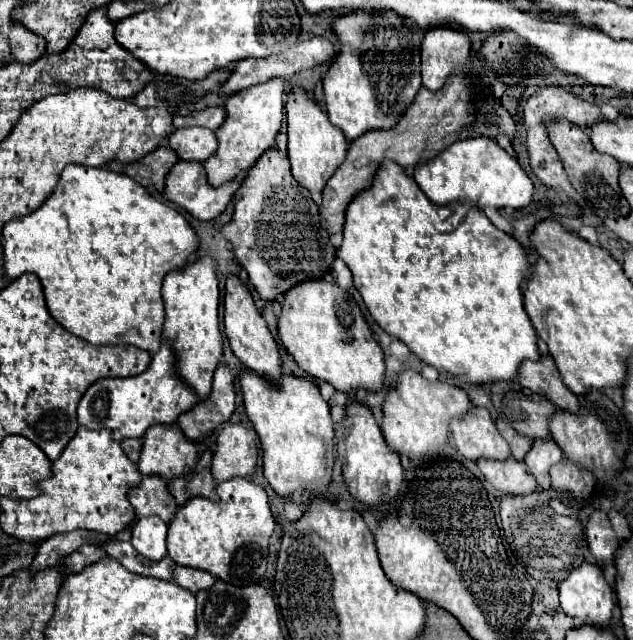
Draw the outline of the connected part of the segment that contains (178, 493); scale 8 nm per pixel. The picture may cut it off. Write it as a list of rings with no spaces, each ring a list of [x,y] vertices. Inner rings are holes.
[[[206,451],[202,455],[202,459],[196,465],[196,471],[192,477],[182,477],[182,479],[172,479],[168,483],[168,489],[172,493],[172,497],[176,499],[178,507],[184,505],[184,501],[190,501],[194,497],[206,497],[206,499],[216,499],[216,491],[214,491],[214,477],[210,473],[210,459],[212,453]]]

